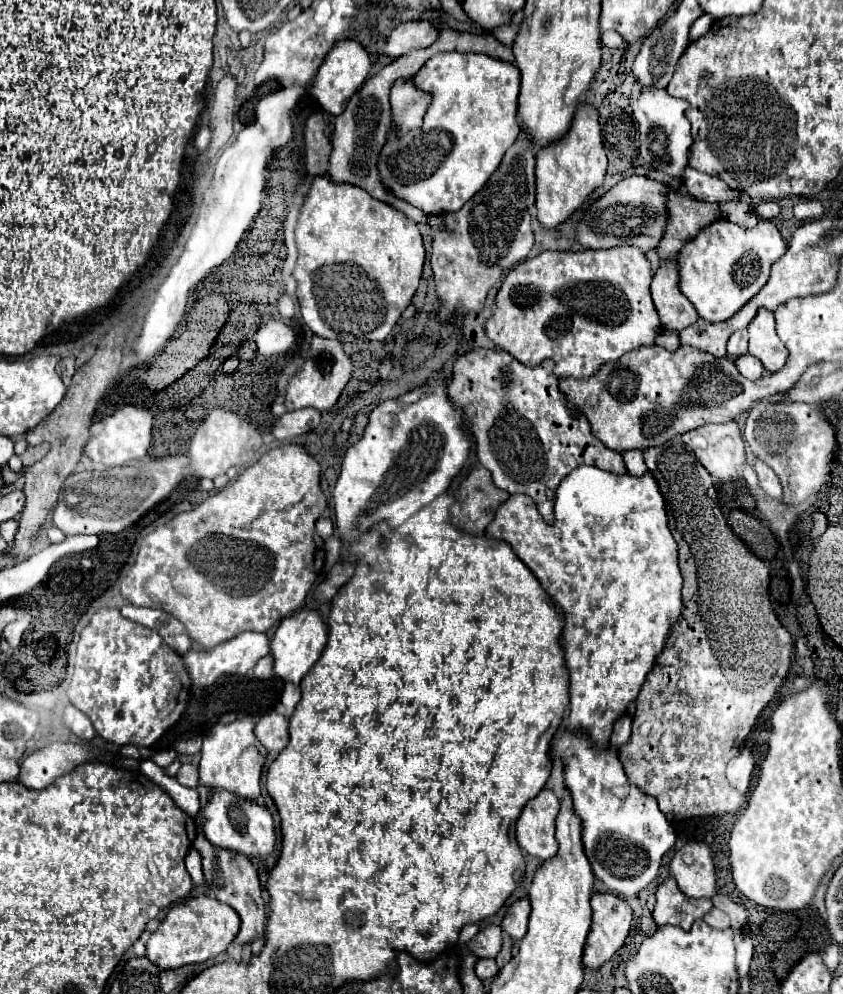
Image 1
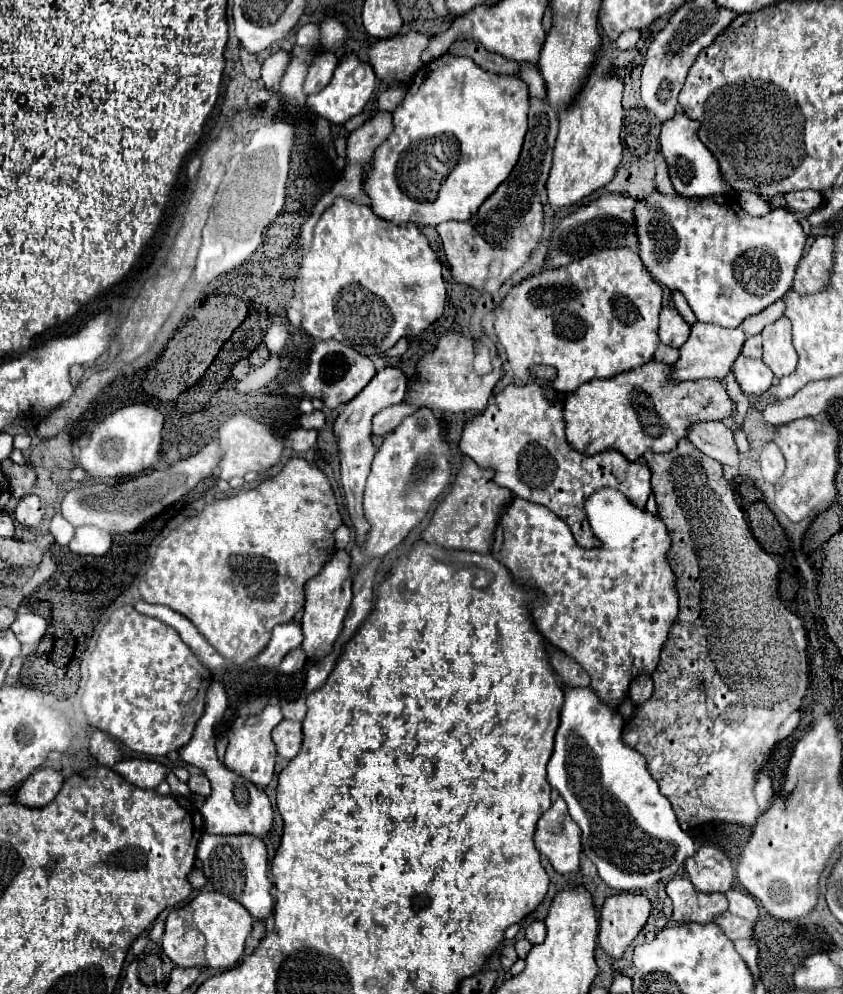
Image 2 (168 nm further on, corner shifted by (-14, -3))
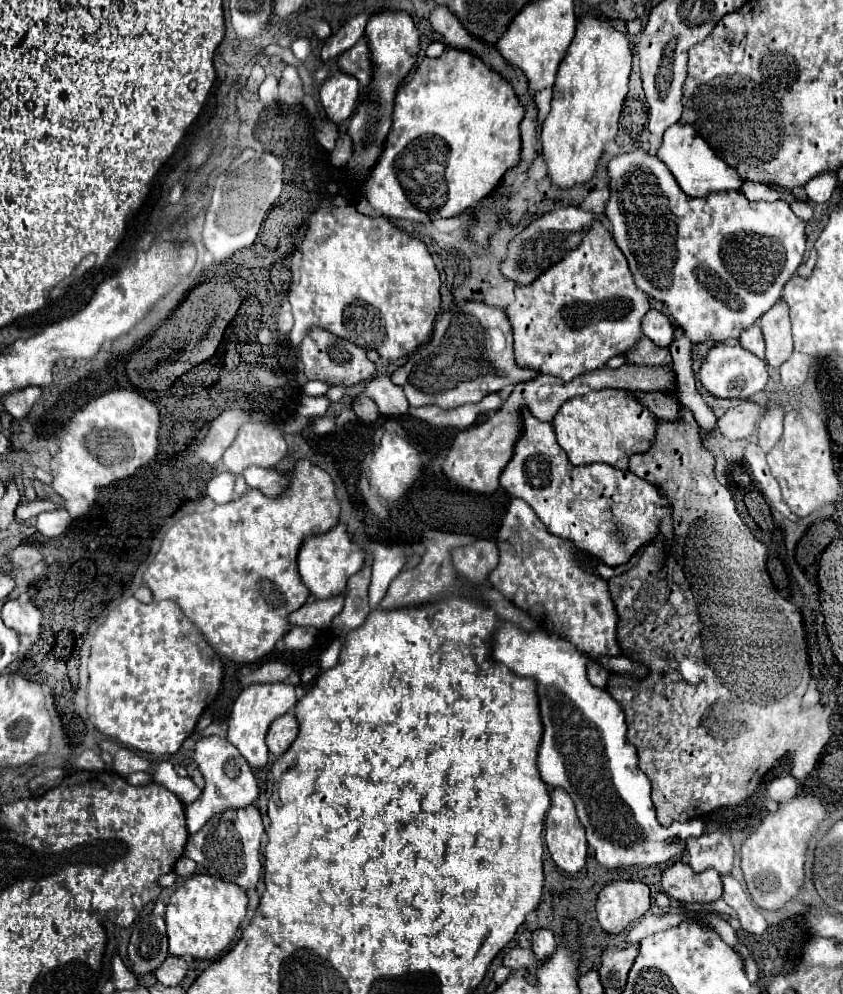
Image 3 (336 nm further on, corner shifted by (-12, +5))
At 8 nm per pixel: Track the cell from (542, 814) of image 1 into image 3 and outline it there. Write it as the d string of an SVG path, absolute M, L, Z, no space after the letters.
M554 789L552 793L552 805L544 821L544 841L560 869L578 873L586 865L588 845L584 829L576 817L572 799L564 789Z

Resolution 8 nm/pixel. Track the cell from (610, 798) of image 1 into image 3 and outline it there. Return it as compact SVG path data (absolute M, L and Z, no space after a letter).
M504 621L504 623L500 623L500 629L498 629L496 637L494 637L494 651L492 651L492 655L494 655L496 661L506 663L516 675L536 679L536 683L538 683L538 697L540 697L540 715L542 715L542 723L544 723L544 737L542 737L540 751L538 751L540 775L542 775L544 783L548 783L548 785L558 785L558 787L562 787L562 789L572 797L572 801L574 801L574 805L576 805L578 819L580 819L580 823L582 823L584 829L586 829L588 847L592 847L594 857L596 857L596 861L598 861L602 867L612 869L612 871L624 871L624 869L630 869L630 867L652 867L652 865L668 863L672 857L676 857L676 855L680 855L680 853L684 851L688 837L700 837L700 835L702 835L704 823L702 823L700 819L692 819L692 821L686 821L686 823L674 821L670 827L664 827L664 825L658 821L658 817L656 817L656 807L654 807L652 797L650 797L650 779L640 771L640 767L638 767L638 751L636 751L636 747L630 745L628 739L626 739L626 723L624 723L622 707L610 697L610 693L608 693L606 689L598 689L598 687L594 687L594 685L588 681L588 677L586 677L586 663L588 663L588 659L584 657L584 653L574 651L574 647L572 647L568 641L564 641L564 639L560 639L560 637L556 637L556 635L550 635L548 631L538 629L538 631L534 631L534 633L524 633L524 631L520 631L516 625Z

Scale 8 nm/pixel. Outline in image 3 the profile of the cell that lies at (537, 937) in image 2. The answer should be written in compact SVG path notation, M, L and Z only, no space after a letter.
M536 929L532 933L532 951L538 959L546 959L556 949L556 945L558 941L550 929Z

